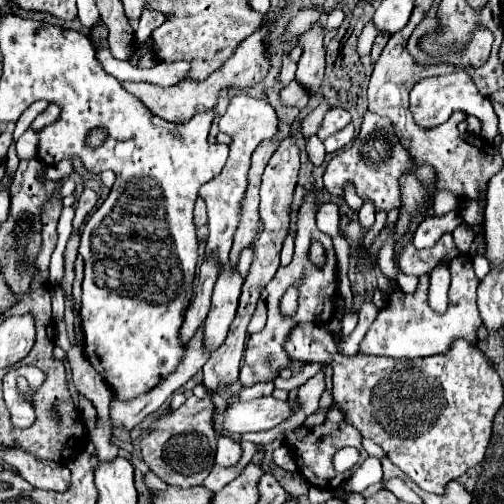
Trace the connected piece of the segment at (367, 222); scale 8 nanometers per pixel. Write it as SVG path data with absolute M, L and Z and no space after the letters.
M368 199L362 203L360 223L362 223L364 227L372 227L372 225L374 225L374 205L372 205Z

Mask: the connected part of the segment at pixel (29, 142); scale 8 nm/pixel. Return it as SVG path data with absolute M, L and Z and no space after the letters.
M26 129L24 135L18 141L14 141L14 147L16 147L16 153L18 153L20 159L36 157L38 141L36 141L36 135L30 135L30 133L32 133L32 129Z

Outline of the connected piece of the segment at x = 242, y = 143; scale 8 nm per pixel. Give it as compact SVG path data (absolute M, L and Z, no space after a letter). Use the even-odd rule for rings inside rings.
M236 95L230 101L228 111L224 113L224 117L220 119L218 125L220 125L222 133L228 133L232 137L230 157L228 157L222 173L218 177L214 177L212 181L208 181L200 189L200 197L208 203L208 219L210 219L210 223L208 223L210 235L208 235L206 251L216 251L218 261L222 265L226 265L228 253L232 247L232 237L234 237L236 227L240 223L240 217L242 217L242 199L244 199L246 187L248 187L250 157L252 157L254 149L260 145L260 141L274 139L278 135L278 117L276 117L274 107L268 101L252 99L246 95Z

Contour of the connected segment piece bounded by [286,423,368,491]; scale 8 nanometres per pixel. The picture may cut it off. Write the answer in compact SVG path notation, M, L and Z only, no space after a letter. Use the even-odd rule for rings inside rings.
M322 423L318 427L298 427L298 429L294 429L286 435L286 441L292 445L294 455L296 455L296 463L298 463L298 471L306 477L306 481L310 485L316 485L316 487L322 487L322 489L328 489L328 491L338 489L352 475L352 471L356 471L364 463L364 459L368 459L368 453L362 447L362 435L348 423L338 423L338 425ZM348 445L356 447L360 451L360 461L356 463L356 467L350 473L336 473L332 469L332 455L338 449L348 447Z

